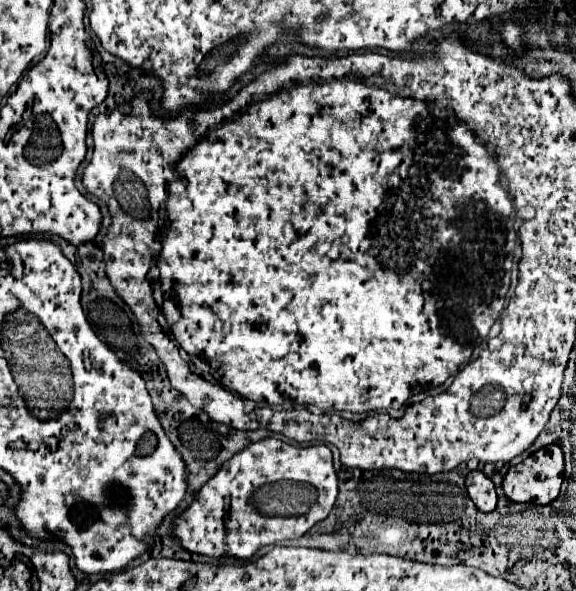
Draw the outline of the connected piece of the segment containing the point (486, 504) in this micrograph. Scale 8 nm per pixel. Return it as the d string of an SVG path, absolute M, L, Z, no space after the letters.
M479 470L471 472L465 480L467 484L467 494L475 502L475 506L481 512L493 512L497 506L497 494L495 494L495 484Z

